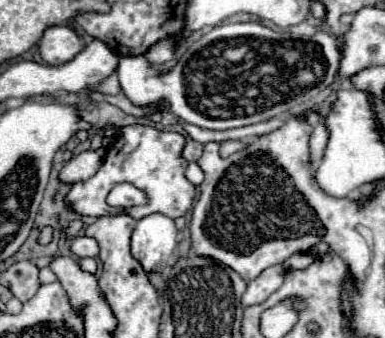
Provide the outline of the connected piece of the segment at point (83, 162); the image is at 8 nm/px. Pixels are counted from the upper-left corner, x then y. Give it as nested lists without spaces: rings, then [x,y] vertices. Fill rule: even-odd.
[[[103,138],[103,148],[93,152],[93,150],[87,150],[87,152],[81,152],[77,156],[73,156],[59,172],[59,180],[65,182],[65,184],[75,184],[75,182],[81,182],[81,180],[87,180],[95,174],[95,170],[99,170],[101,162],[103,162],[103,154],[105,154],[105,148],[109,146],[109,138]]]

